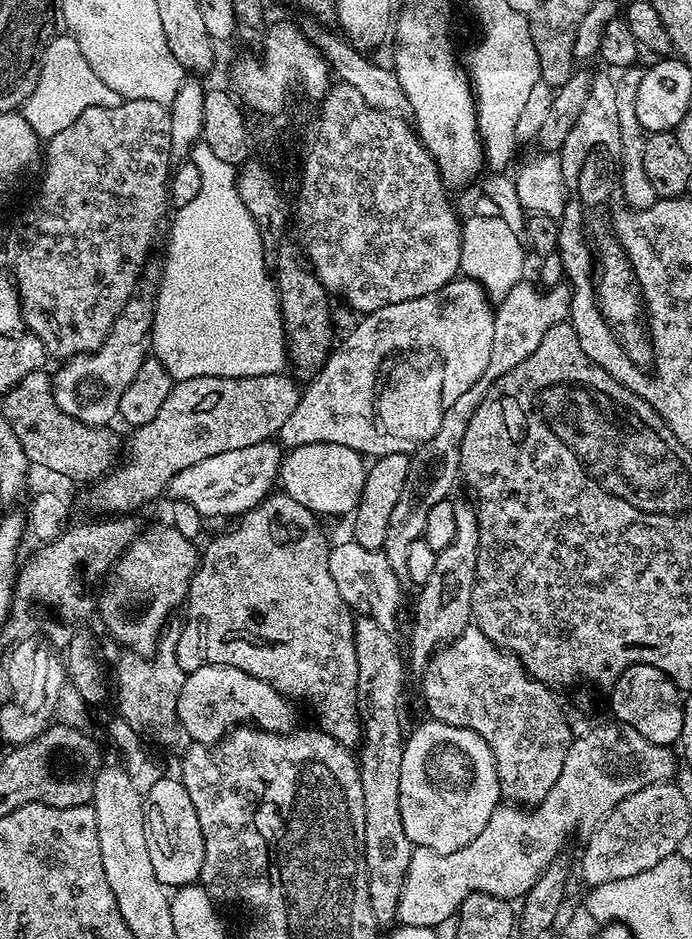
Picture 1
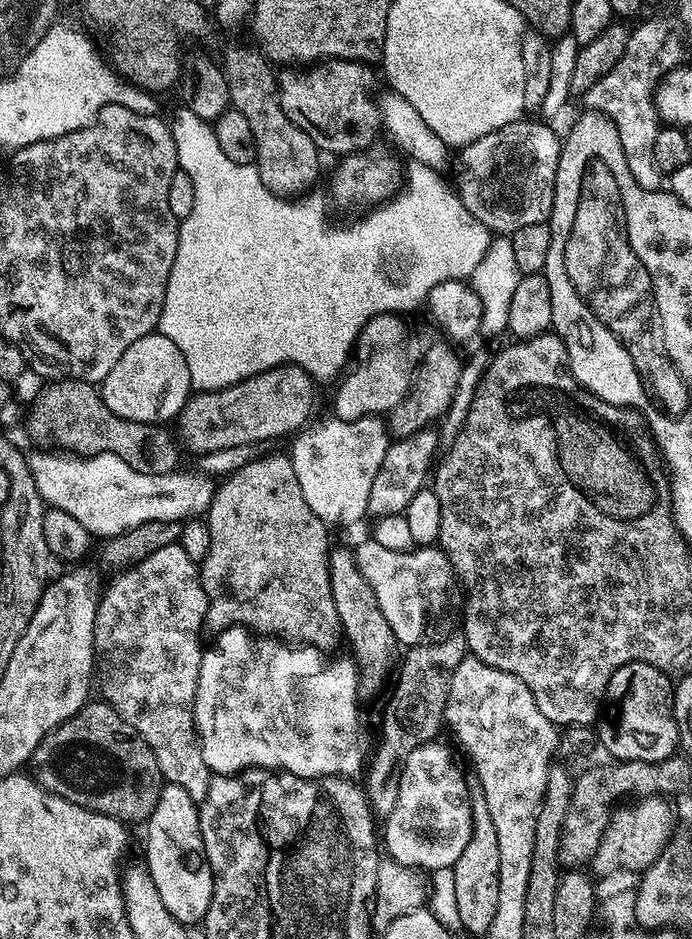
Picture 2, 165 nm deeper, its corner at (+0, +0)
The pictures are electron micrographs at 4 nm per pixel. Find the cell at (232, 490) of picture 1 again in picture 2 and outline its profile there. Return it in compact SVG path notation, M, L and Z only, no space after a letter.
M40 450L27 453L30 474L34 476L34 486L49 509L57 508L70 514L88 531L89 537L108 536L115 538L134 530L151 520L179 520L200 518L208 511L214 493L214 484L207 476L197 472L184 473L177 470L170 474L138 474L134 466L126 466L122 458L114 454L78 456L67 450Z

